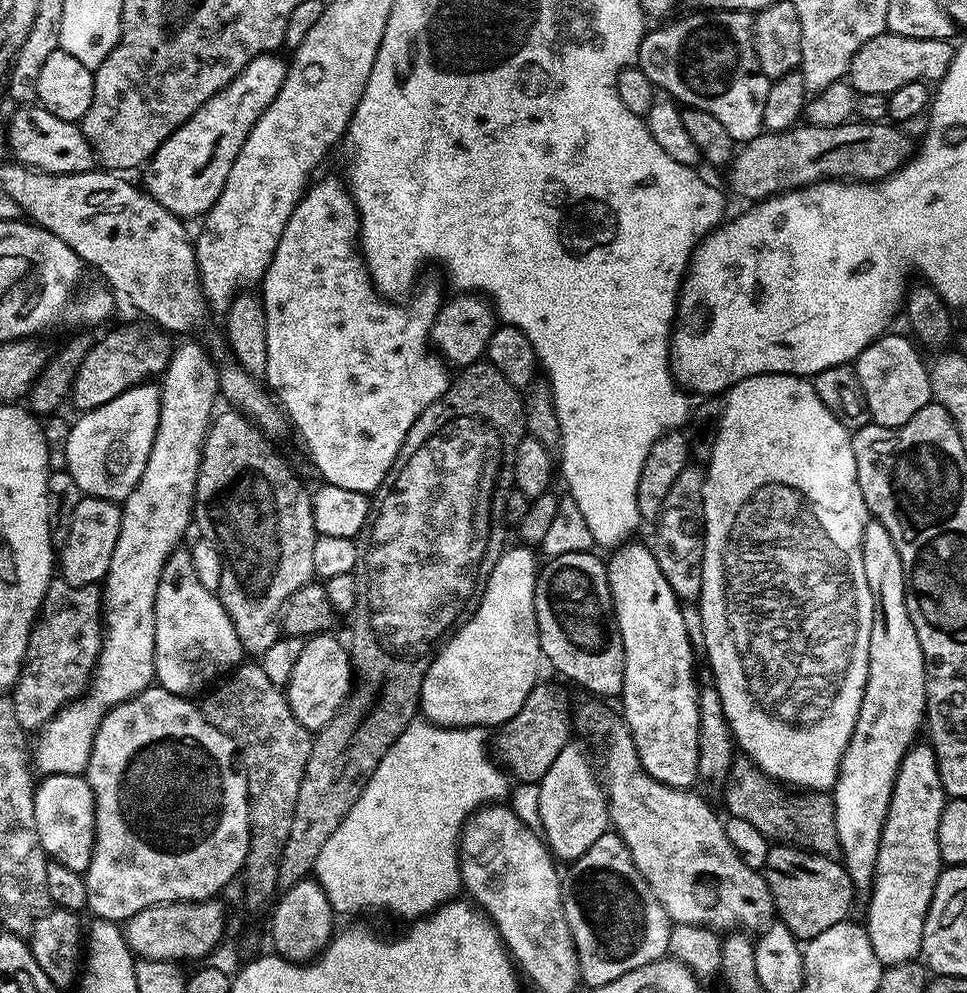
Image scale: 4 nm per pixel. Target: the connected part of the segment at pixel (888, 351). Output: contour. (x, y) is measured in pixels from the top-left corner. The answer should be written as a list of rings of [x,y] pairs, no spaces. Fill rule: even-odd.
[[[885,334],[866,346],[866,350],[862,350],[862,354],[854,361],[858,382],[862,382],[862,390],[866,394],[871,423],[887,428],[897,428],[910,422],[910,418],[914,418],[914,414],[918,414],[918,410],[932,400],[928,364],[916,353],[917,345],[907,335],[892,335]]]

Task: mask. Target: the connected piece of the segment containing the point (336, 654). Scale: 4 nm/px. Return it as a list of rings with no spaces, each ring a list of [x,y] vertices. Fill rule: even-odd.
[[[332,634],[307,637],[302,654],[298,654],[294,674],[290,674],[286,685],[288,705],[294,710],[294,718],[298,718],[309,732],[319,732],[336,717],[353,687],[354,669],[349,649],[345,645],[343,648]]]

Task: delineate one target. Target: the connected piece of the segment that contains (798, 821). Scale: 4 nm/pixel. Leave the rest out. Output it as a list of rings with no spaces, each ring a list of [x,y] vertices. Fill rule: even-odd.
[[[733,759],[732,769],[722,785],[724,804],[728,807],[727,815],[750,822],[756,829],[762,830],[769,842],[805,848],[807,852],[816,852],[820,856],[839,857],[838,822],[831,795],[824,792],[808,792],[801,795],[804,796],[801,800],[787,800],[779,790],[781,791],[772,777],[757,768],[751,760]]]

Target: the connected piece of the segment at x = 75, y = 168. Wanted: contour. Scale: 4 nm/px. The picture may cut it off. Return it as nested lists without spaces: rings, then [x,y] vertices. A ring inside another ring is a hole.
[[[20,106],[15,109],[12,121],[7,121],[7,151],[17,164],[37,168],[40,172],[54,174],[74,174],[91,172],[98,161],[90,142],[86,142],[79,123],[63,120],[50,110],[39,106]]]

